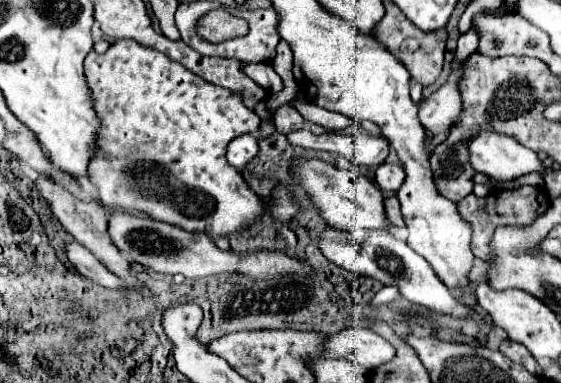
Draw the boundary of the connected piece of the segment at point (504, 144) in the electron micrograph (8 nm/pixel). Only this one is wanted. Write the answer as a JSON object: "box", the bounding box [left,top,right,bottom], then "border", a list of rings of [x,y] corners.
{"box":[466,130,544,182],"border":[[[480,130],[478,134],[474,134],[474,138],[470,138],[470,142],[466,142],[468,154],[470,154],[470,164],[474,166],[476,172],[482,172],[494,180],[506,182],[506,180],[516,180],[528,172],[538,170],[540,174],[544,174],[542,164],[536,156],[534,150],[518,144],[514,138],[510,138],[508,134],[494,134],[492,130]]]}

